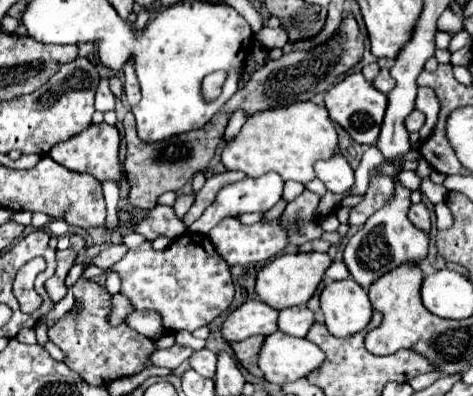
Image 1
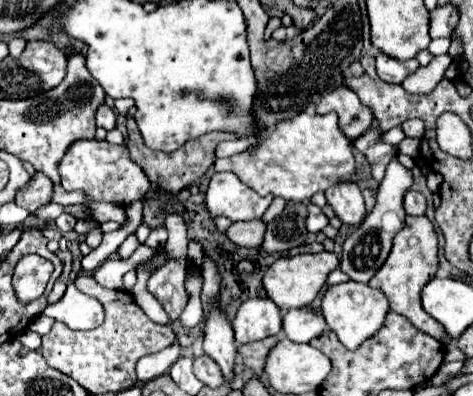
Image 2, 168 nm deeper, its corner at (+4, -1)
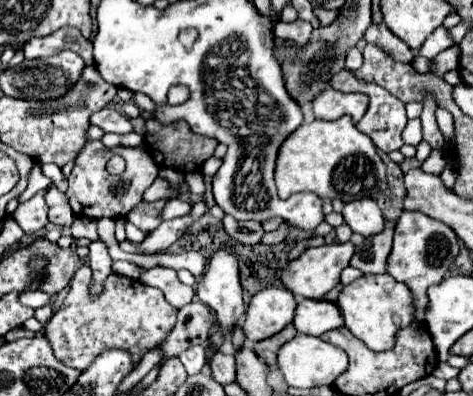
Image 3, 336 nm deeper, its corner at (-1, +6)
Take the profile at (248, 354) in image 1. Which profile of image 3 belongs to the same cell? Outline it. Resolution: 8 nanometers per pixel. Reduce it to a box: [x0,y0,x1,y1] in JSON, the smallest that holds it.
[252,325,298,367]

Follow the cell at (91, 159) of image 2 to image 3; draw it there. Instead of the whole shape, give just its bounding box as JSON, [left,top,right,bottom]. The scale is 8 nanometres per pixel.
[66,141,158,219]

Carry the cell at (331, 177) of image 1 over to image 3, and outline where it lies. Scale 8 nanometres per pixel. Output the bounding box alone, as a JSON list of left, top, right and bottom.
[342,197,384,237]

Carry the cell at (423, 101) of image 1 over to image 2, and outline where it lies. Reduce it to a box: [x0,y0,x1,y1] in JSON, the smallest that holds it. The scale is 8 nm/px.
[403,54,453,94]

